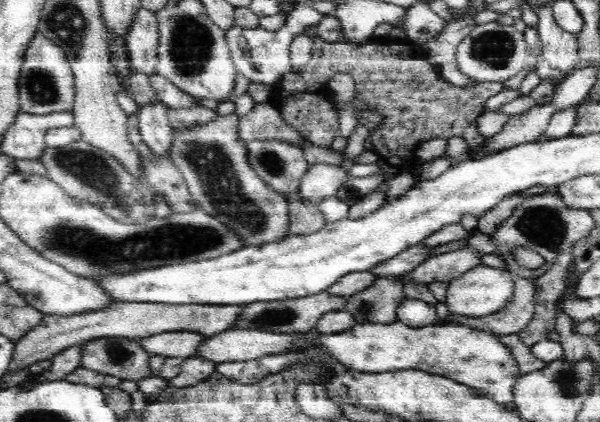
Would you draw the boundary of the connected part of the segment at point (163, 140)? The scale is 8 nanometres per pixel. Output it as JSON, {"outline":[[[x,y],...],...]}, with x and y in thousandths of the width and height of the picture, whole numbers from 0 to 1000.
{"outline":[[[265,242],[242,246],[228,263],[235,327],[255,355],[255,365],[262,365],[265,374],[283,372],[280,353],[287,341],[287,318],[278,258],[282,251]]]}

